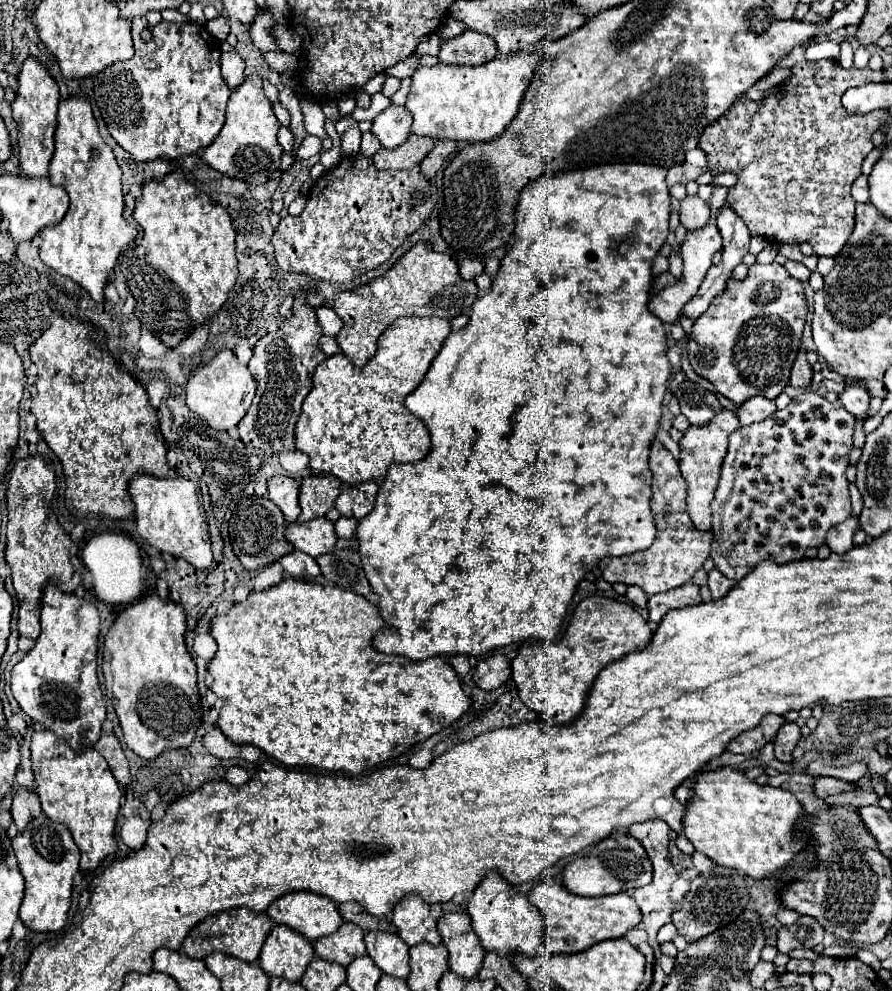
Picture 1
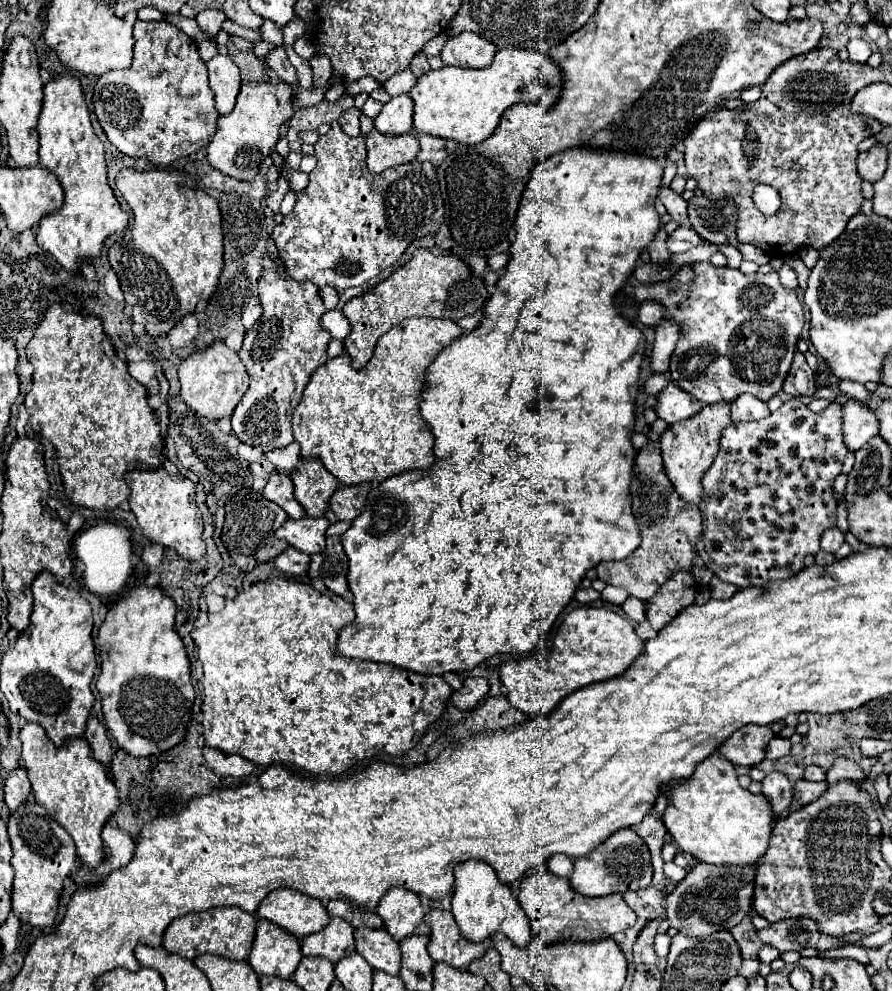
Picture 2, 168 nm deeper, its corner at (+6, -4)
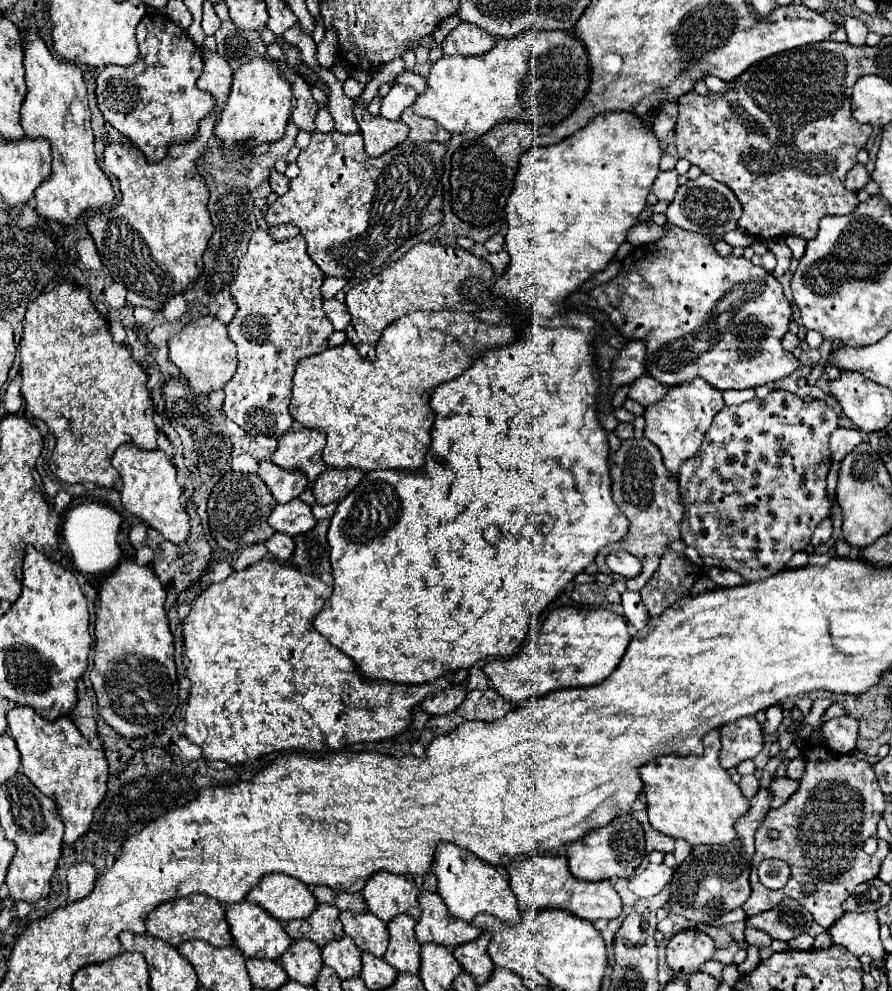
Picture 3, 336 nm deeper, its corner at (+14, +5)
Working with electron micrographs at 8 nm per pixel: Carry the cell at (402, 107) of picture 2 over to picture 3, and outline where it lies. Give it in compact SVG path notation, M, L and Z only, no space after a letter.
M393 84L389 94L383 98L381 116L389 118L389 120L397 120L401 116L401 112L413 104L415 98L417 98L417 92L411 86Z

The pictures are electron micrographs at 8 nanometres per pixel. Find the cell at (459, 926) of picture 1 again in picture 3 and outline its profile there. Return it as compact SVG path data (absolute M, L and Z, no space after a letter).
M423 892L419 896L419 904L423 912L415 926L415 934L421 944L435 942L455 948L475 940L481 934L481 930L475 928L471 922L451 916L437 892Z

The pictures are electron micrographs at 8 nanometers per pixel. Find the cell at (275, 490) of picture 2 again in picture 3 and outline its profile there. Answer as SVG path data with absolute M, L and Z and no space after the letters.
M261 460L257 474L267 484L267 488L273 494L273 498L279 504L297 498L309 486L305 474L301 474L297 470L283 470L281 466L277 466L271 460Z

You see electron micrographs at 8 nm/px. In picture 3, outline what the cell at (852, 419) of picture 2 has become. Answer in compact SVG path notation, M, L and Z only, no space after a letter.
M835 430L831 434L831 458L835 462L841 462L849 452L853 452L853 448L857 448L857 444L863 442L863 434L857 430Z

